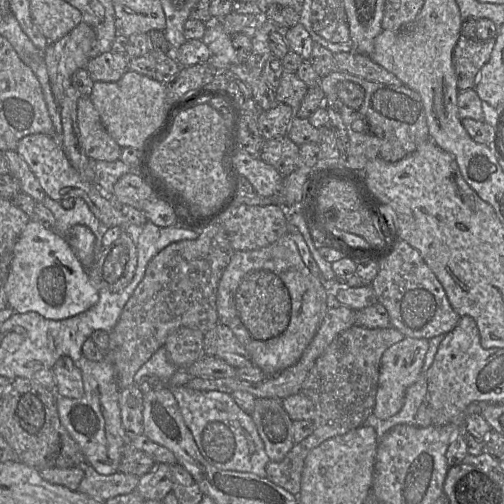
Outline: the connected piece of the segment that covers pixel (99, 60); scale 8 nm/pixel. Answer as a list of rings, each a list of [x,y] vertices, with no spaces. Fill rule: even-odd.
[[[105,52],[90,59],[85,68],[93,82],[115,82],[129,70],[130,59],[127,53]]]

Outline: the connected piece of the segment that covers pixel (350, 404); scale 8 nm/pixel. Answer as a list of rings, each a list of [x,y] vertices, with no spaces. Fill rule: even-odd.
[[[358,325],[337,335],[316,360],[300,390],[315,406],[314,431],[303,441],[294,444],[282,461],[270,461],[267,464],[268,480],[292,495],[300,493],[302,471],[309,452],[328,439],[362,426],[373,413],[382,355],[405,337],[393,327],[368,329]]]

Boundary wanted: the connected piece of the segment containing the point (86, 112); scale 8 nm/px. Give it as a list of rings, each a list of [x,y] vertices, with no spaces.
[[[80,96],[78,99],[77,123],[81,145],[90,159],[108,162],[120,159],[122,147],[104,128],[90,96]]]

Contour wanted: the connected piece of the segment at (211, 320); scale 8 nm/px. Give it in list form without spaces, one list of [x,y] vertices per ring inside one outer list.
[[[219,218],[198,231],[196,239],[173,242],[149,261],[143,279],[109,332],[108,350],[113,351],[120,389],[134,385],[135,373],[175,330],[187,327],[205,334],[218,324],[217,288],[234,252]]]

